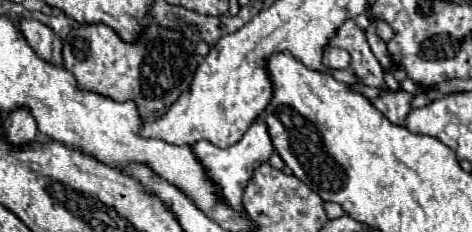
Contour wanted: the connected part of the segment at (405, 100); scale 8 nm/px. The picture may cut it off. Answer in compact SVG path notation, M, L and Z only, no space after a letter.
M384 87L384 91L376 97L374 107L380 113L384 113L392 123L404 125L404 119L408 115L408 111L412 109L412 99L414 99L414 95L406 93L404 89L394 91L394 89Z

